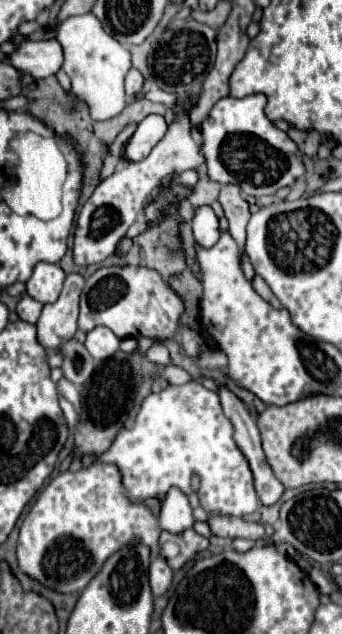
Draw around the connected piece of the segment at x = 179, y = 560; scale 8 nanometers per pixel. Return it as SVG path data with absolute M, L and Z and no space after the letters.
M193 528L181 532L181 534L169 534L169 532L163 532L161 534L161 548L165 544L173 544L177 546L177 554L169 556L167 562L173 570L179 570L191 556L195 556L199 550L205 550L209 546L209 538L197 534Z

